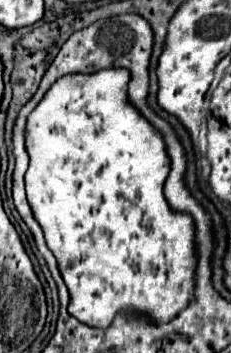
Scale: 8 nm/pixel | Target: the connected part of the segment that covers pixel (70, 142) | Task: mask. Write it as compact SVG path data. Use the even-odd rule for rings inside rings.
M105 68L105 70L93 72L91 76L63 76L47 90L43 100L27 118L27 154L29 154L29 170L25 174L27 200L31 204L35 220L39 222L45 234L47 248L57 258L59 272L69 288L69 296L71 296L69 308L67 308L69 314L79 318L83 324L89 324L95 328L109 328L115 316L121 312L145 316L151 324L159 326L159 324L171 322L175 316L179 316L179 312L189 308L191 300L195 300L195 268L197 268L195 220L191 218L191 214L175 212L163 196L163 184L167 178L167 168L171 164L171 158L167 154L163 134L147 118L143 118L137 112L137 108L127 100L129 80L131 80L131 72L127 72L125 68ZM145 156L157 156L157 158L151 164L151 160L147 160Z

